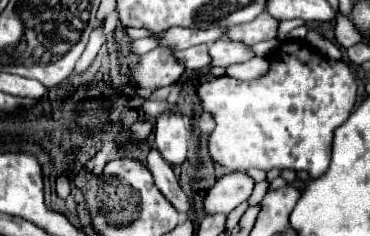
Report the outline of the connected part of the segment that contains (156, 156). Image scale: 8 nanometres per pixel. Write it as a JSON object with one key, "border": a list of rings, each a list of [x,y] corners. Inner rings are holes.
{"border":[[[152,146],[150,152],[148,152],[148,168],[150,168],[152,176],[154,176],[154,182],[156,182],[158,190],[172,202],[172,206],[178,212],[186,214],[188,208],[190,208],[188,196],[180,190],[180,184],[178,184],[174,172],[172,172],[170,164],[160,156],[160,152],[158,152],[156,146]]]}

